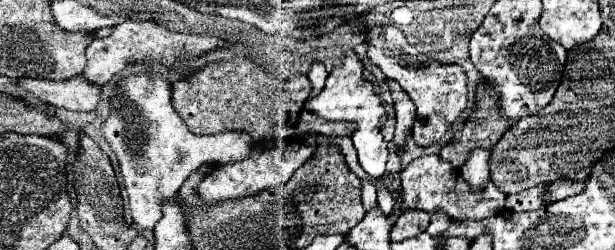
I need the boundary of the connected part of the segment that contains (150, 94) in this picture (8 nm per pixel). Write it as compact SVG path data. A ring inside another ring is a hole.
M138 73L134 77L122 79L116 89L114 97L110 97L112 113L104 123L104 135L120 161L120 171L126 183L126 191L130 197L130 211L132 223L138 229L152 229L158 219L162 217L162 197L174 197L184 183L184 179L204 163L232 163L240 161L250 155L254 141L246 133L218 133L218 135L194 135L186 129L184 121L174 113L170 103L170 85L164 77L156 73Z

